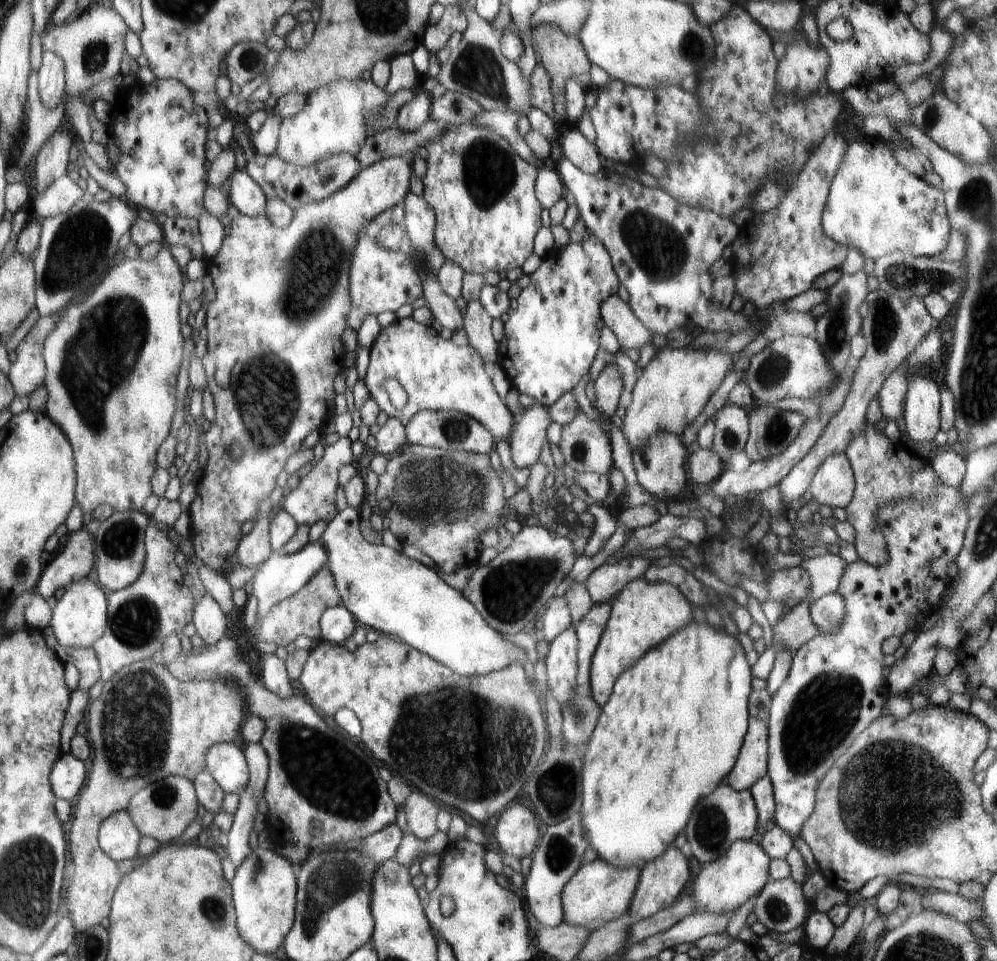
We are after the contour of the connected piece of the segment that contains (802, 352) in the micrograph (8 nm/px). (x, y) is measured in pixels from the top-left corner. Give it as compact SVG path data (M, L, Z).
M784 335L773 340L749 360L746 383L757 402L776 402L783 398L802 398L819 403L829 395L840 378L835 375L829 358L816 338L802 335Z

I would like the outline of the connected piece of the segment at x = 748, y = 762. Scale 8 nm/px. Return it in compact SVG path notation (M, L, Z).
M767 689L753 690L748 700L748 734L741 746L736 764L730 771L729 785L735 791L752 788L768 775L769 710L772 694Z

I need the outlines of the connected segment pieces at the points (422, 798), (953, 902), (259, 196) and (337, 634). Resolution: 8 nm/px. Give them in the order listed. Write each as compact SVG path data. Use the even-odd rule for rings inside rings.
M414 790L402 805L410 834L421 841L428 841L439 831L437 827L439 809L427 795Z
M947 891L932 892L921 898L921 907L924 911L936 911L944 913L948 917L954 917L962 923L981 920L981 900L969 900L959 893Z
M234 171L230 184L231 200L242 215L257 217L265 214L268 198L246 171Z
M343 604L329 607L320 620L320 640L342 645L354 634L354 615Z

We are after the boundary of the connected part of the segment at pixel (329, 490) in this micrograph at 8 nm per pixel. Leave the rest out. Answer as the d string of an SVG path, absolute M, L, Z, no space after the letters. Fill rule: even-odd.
M348 437L340 438L334 444L324 447L322 459L314 462L313 467L306 476L300 478L296 488L287 491L279 509L289 512L298 525L312 526L319 520L332 520L336 513L335 492L338 488L338 470L344 464L351 464L354 460L351 449L351 440Z

